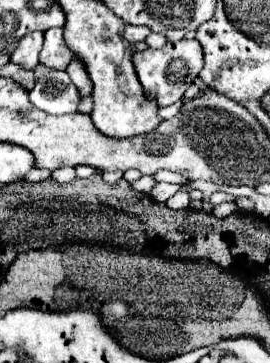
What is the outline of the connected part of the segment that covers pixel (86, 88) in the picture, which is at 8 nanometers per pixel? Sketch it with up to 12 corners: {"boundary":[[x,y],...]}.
{"boundary":[[73,58],[66,71],[83,98],[92,92],[84,64]]}

